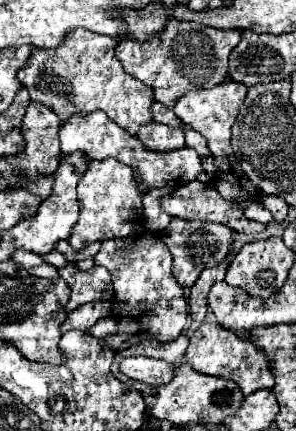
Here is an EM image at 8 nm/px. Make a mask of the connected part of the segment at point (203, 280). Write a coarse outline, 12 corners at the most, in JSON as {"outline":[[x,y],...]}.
{"outline":[[230,259],[204,269],[190,289],[188,305],[194,321],[204,321],[208,291],[222,281]]}

